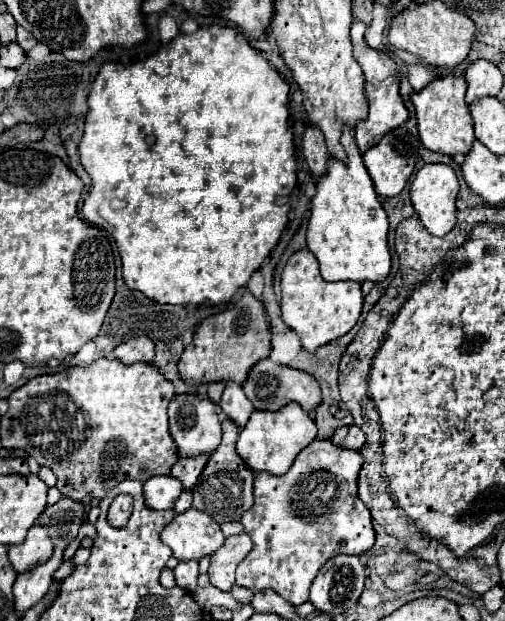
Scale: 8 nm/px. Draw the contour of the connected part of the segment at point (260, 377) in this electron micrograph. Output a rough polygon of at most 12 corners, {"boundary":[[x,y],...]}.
{"boundary":[[263,359],[243,385],[259,411],[323,401],[309,373]]}

